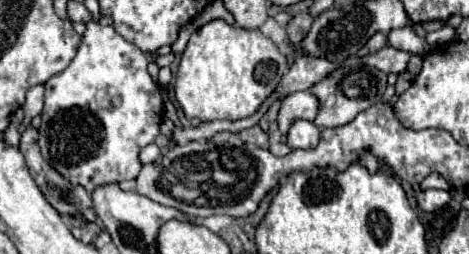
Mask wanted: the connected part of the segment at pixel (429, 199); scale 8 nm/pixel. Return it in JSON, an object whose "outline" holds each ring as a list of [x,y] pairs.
{"outline":[[[428,189],[428,191],[421,191],[418,196],[418,205],[422,211],[426,213],[433,213],[444,207],[450,201],[450,193],[448,191],[440,191],[440,189]]]}

